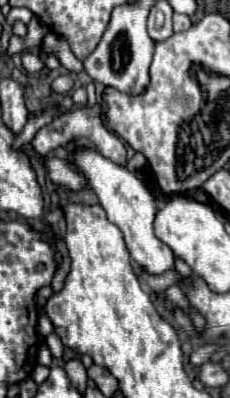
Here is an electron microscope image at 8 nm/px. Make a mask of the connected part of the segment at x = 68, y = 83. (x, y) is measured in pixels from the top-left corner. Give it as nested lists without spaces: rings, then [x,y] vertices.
[[[58,76],[58,78],[52,82],[52,90],[58,92],[58,94],[68,94],[72,88],[74,88],[72,76]]]

